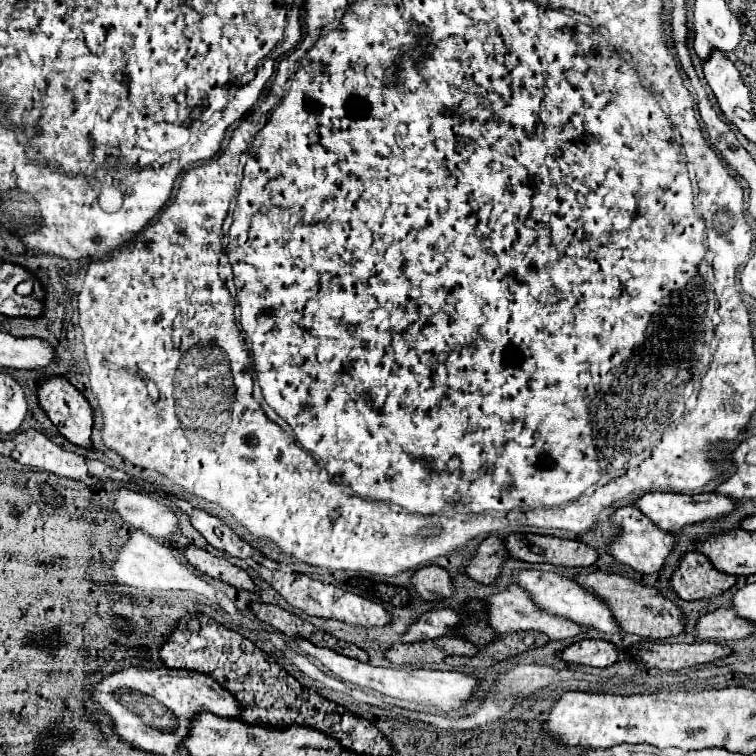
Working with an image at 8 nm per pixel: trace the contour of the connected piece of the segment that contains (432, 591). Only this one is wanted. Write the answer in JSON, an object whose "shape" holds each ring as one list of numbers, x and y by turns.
{"shape":[[427,565,417,569,411,577,411,587,425,601,439,601,453,593,449,573,437,565]]}

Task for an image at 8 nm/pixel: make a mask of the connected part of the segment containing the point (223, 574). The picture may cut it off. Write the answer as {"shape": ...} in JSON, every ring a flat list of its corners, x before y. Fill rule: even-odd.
{"shape":[[189,545,187,549,183,549,185,553,185,559,197,567,201,573,209,575,209,577,215,577,215,579,221,579,233,587,239,587,239,589,255,589,251,577,247,575,247,571,243,571,241,567,237,565,231,565,227,559,221,559,221,557,215,557,213,553,201,549,201,547,195,547,195,545]]}

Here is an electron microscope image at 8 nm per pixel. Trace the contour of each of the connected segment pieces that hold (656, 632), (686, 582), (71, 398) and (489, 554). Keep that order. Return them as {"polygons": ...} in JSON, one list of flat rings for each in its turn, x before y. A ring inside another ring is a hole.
{"polygons":[[[603,571,581,573,581,575,573,577,573,581,577,581,577,585,581,585,583,589,595,593,595,597,605,599,605,605,609,605,609,609,623,633,635,633,635,635,655,641,655,639,679,635,683,631,681,611,653,587,645,587,645,585,635,583,629,577,603,573]],[[687,551,683,553,679,567,669,579,669,587,681,597,681,599,709,599,715,595,721,595,725,589,729,589,735,583,737,577,717,571,711,561,697,553]],[[49,375,41,381,37,381,37,395,39,403,53,421,53,425,59,429,61,435,65,435,71,443,79,447,91,447,89,435,91,435,91,425,93,425,93,411,87,403,87,399,61,375]],[[489,535,475,551,471,561,463,565,463,571,467,577,471,577,477,583,493,583,495,577,499,575,501,561,507,559,509,553,503,547,503,541,499,535]]]}

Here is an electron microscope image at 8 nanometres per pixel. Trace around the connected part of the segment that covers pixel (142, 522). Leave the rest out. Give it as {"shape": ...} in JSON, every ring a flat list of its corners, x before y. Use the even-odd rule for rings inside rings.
{"shape":[[121,487,115,491,113,507,123,517,125,523,153,537,169,539,169,535,177,531,175,513,163,503,151,499,147,493]]}

